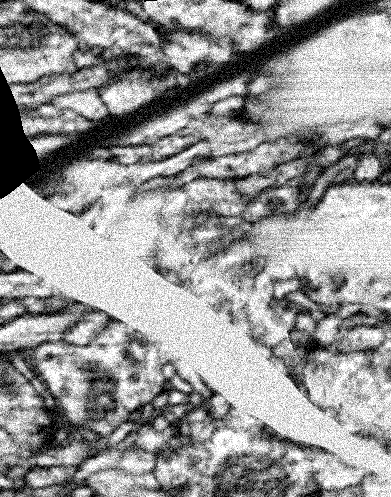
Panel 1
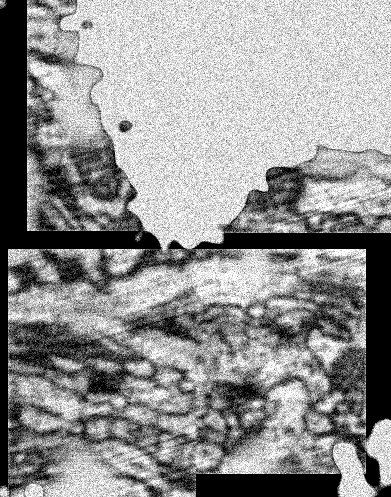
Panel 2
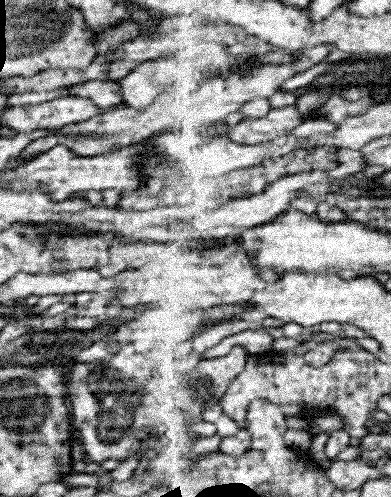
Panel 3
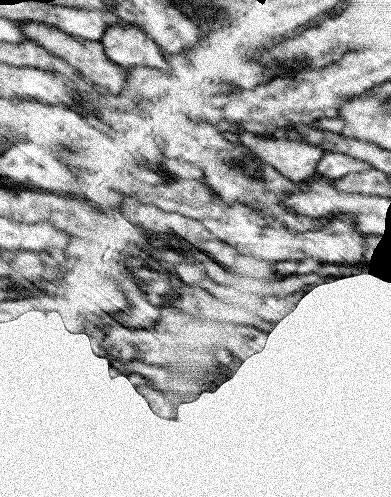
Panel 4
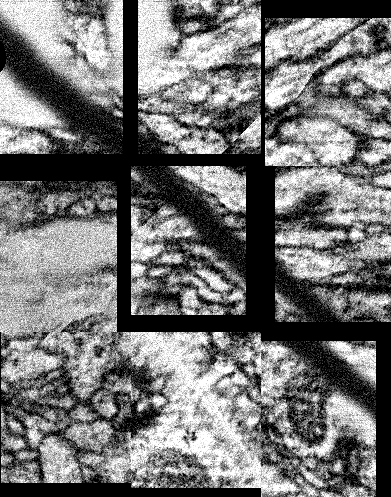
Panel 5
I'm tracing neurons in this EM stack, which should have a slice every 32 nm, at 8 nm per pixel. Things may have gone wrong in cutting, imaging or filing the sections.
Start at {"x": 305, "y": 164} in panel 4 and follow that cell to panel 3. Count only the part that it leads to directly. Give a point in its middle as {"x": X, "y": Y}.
{"x": 142, "y": 84}

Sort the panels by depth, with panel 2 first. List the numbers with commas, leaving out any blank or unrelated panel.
2, 3, 5, 1, 4

